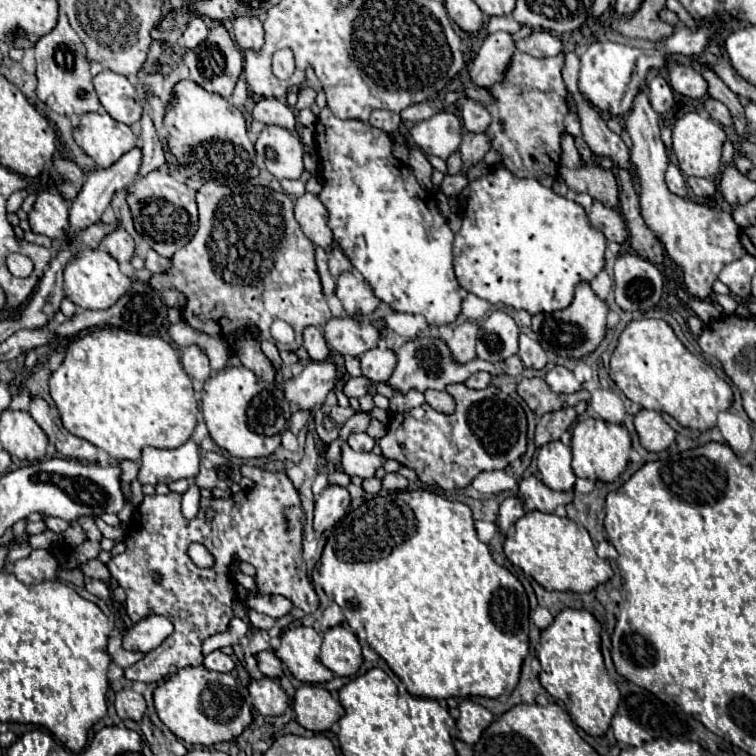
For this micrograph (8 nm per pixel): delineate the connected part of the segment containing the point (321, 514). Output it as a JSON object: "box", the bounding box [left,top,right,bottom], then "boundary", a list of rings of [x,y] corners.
{"box":[314,485,350,531],"boundary":[[[328,485],[320,497],[316,499],[314,509],[314,529],[326,531],[332,527],[340,517],[344,517],[350,509],[350,493],[346,487]]]}

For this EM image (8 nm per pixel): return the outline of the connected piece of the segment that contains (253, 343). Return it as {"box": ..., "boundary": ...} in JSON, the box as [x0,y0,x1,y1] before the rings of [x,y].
{"box":[150,181,332,381],"boundary":[[[206,181],[200,191],[196,193],[196,203],[198,203],[198,231],[194,233],[194,237],[174,253],[172,257],[172,269],[168,273],[162,273],[162,275],[154,275],[150,279],[150,285],[156,289],[156,291],[164,291],[164,289],[178,289],[178,291],[184,291],[186,297],[188,297],[188,305],[184,309],[184,319],[190,327],[198,329],[198,331],[204,331],[204,333],[210,333],[210,335],[220,335],[224,337],[232,349],[234,349],[234,355],[240,359],[240,363],[244,367],[250,367],[260,379],[270,379],[274,381],[274,369],[272,369],[272,363],[264,357],[264,353],[260,351],[260,343],[254,335],[254,331],[250,327],[256,327],[260,331],[260,335],[268,341],[274,341],[272,335],[270,335],[270,325],[274,319],[282,319],[286,323],[290,323],[290,327],[294,329],[296,333],[296,339],[292,345],[286,345],[288,351],[296,351],[300,345],[302,345],[302,331],[304,327],[308,325],[314,325],[314,327],[324,327],[326,321],[332,317],[330,309],[328,309],[328,303],[326,303],[326,297],[322,295],[322,285],[320,285],[320,279],[318,279],[318,271],[316,271],[316,263],[314,263],[314,243],[302,233],[298,221],[294,219],[294,201],[290,195],[282,193],[282,191],[274,191],[274,189],[268,189],[268,187],[262,187],[262,185],[240,185],[240,187],[226,187],[226,185],[218,185],[216,181]]]}

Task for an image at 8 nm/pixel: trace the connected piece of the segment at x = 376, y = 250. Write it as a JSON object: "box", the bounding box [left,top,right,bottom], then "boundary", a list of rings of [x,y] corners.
{"box":[316,107,466,325],"boundary":[[[328,107],[322,109],[316,123],[316,151],[324,189],[318,197],[330,213],[328,225],[334,233],[334,241],[362,273],[366,283],[370,283],[380,301],[400,313],[422,313],[432,325],[448,325],[456,321],[462,297],[466,297],[452,269],[454,233],[446,217],[438,211],[434,197],[420,187],[404,163],[394,159],[392,147],[388,133],[362,121],[342,121],[334,117]]]}

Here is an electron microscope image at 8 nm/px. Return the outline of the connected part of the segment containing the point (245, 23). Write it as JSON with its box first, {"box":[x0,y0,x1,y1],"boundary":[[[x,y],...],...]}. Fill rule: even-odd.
{"box":[232,17,264,49],"boundary":[[[236,17],[232,21],[236,43],[242,49],[258,49],[264,43],[264,29],[258,17]]]}

